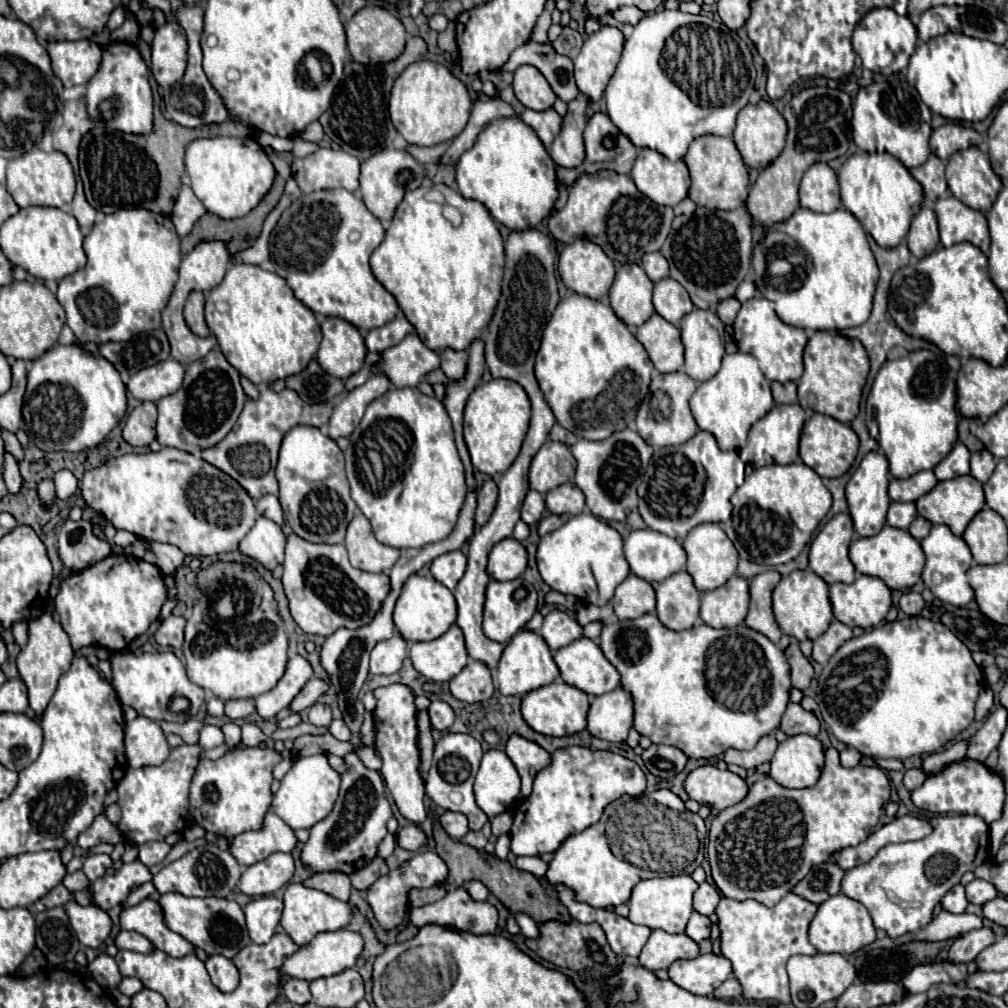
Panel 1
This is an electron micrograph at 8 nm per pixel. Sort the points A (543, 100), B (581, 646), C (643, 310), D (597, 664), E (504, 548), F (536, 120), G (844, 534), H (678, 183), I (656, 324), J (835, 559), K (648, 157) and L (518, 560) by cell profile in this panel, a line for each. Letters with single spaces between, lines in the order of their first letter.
A
B D
C
E L
F
G J
H K
I

